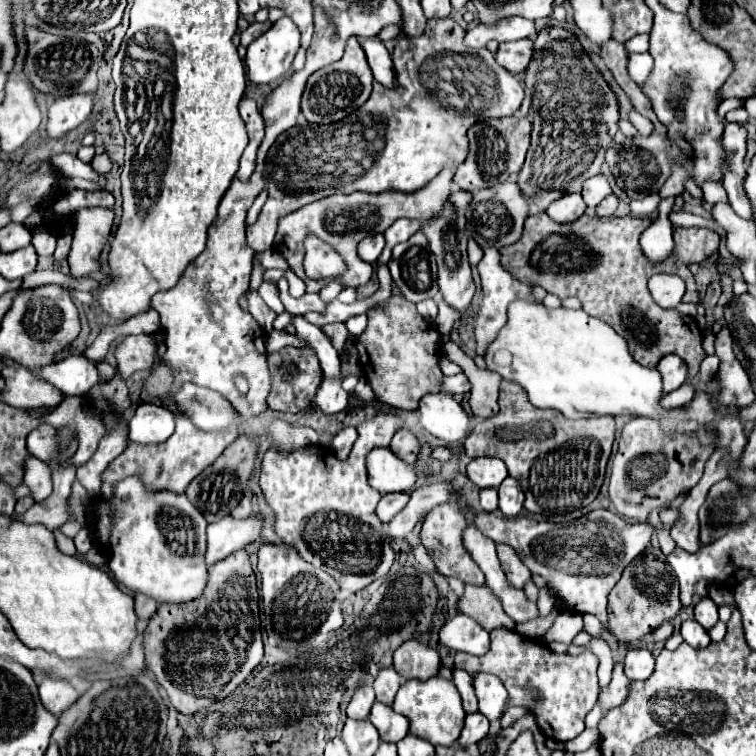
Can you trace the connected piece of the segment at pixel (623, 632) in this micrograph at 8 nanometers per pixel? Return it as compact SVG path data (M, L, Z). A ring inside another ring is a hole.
M658 547L646 549L642 555L638 555L622 573L618 585L610 591L608 599L608 631L616 637L616 641L622 645L636 645L636 637L646 637L654 629L658 629L664 621L670 621L678 609L678 581L674 577L674 571L670 569L670 563L666 561L664 553Z

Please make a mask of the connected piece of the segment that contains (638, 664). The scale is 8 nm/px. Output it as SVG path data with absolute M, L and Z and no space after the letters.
M630 649L624 663L624 673L632 681L648 679L654 671L654 655L648 649Z

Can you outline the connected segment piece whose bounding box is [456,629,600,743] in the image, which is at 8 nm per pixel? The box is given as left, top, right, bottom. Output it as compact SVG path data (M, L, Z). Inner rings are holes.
M494 629L490 631L490 651L482 657L456 655L456 667L474 673L492 673L502 679L512 705L522 705L534 713L538 727L546 737L566 743L584 731L584 717L598 701L598 657L586 649L580 655L552 653L544 643L524 637L516 631ZM538 691L538 697L532 695Z

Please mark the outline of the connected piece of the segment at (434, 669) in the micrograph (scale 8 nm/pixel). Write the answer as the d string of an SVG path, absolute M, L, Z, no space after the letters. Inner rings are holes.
M412 639L412 641L406 641L400 649L396 649L394 669L404 679L426 681L426 679L438 675L440 655L438 655L436 649L432 649L428 645L422 645L420 641Z

